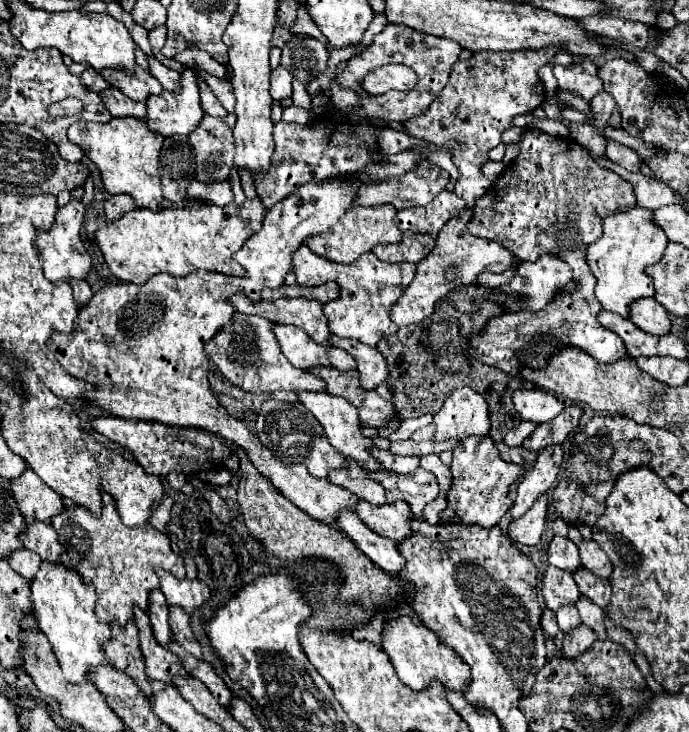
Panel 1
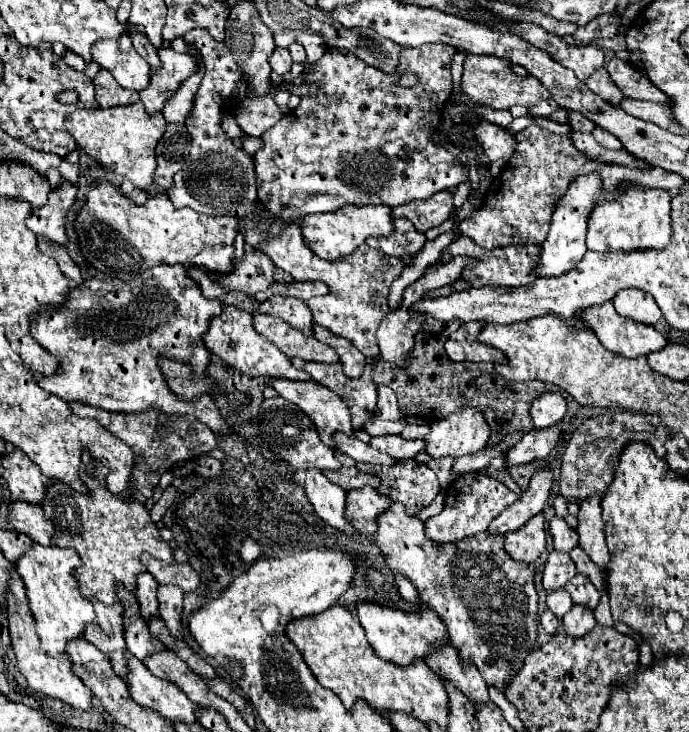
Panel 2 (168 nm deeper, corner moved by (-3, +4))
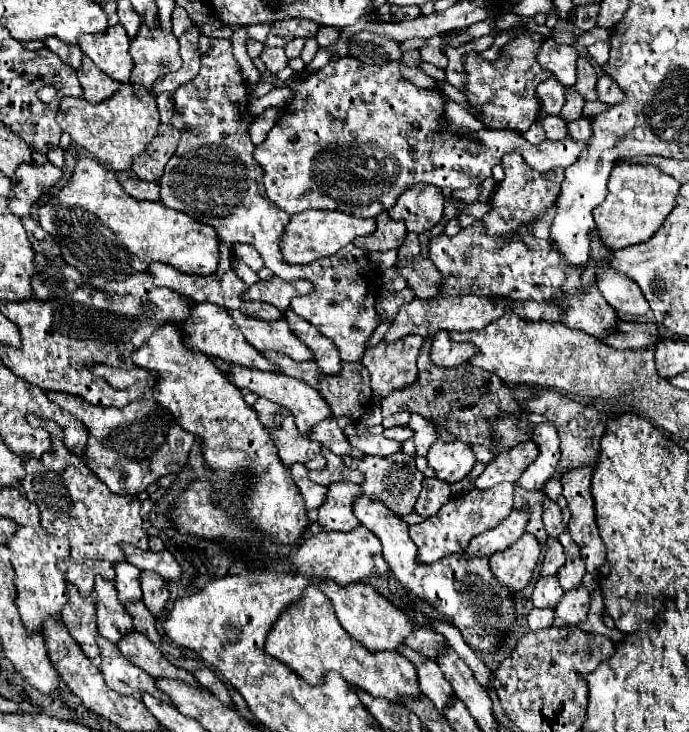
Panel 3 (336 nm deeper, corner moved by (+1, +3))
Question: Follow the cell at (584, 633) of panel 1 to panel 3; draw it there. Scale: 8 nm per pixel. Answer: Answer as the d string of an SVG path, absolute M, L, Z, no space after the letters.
M579 585L579 589L571 589L567 591L559 605L555 607L555 613L567 623L567 625L579 625L581 621L585 621L589 611L589 591Z

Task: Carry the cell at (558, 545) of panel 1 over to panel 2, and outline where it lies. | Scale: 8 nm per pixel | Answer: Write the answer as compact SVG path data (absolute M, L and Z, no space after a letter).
M553 516L551 522L549 522L549 532L553 536L553 548L557 552L565 552L567 554L567 552L571 552L573 548L579 546L577 544L577 540L579 540L577 532L573 528L569 528L563 518Z

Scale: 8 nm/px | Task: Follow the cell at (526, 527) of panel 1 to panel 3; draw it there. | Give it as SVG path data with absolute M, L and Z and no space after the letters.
M523 533L523 537L513 543L507 551L497 553L489 559L491 573L499 583L503 583L509 593L517 593L527 587L533 569L537 565L541 547L531 533Z

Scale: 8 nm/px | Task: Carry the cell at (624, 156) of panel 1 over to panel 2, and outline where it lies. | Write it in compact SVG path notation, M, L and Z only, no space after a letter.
M595 128L593 130L593 134L595 134L595 138L597 138L597 142L603 146L603 148L609 148L609 150L623 150L623 144L615 138L615 136L611 136L611 132L607 132L607 130L603 130L603 128Z

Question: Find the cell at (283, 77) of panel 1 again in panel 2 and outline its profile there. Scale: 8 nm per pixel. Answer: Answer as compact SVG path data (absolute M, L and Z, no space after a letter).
M275 48L275 52L273 52L271 58L269 58L269 64L271 64L273 72L277 72L279 76L285 76L285 74L291 70L291 66L293 66L293 60L291 60L291 56L289 56L289 50Z

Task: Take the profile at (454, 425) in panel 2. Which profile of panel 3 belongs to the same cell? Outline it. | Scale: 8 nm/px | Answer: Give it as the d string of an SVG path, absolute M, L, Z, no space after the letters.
M437 439L427 453L427 461L439 481L455 485L469 475L477 459L471 447L463 441L457 439L453 443L443 443Z

